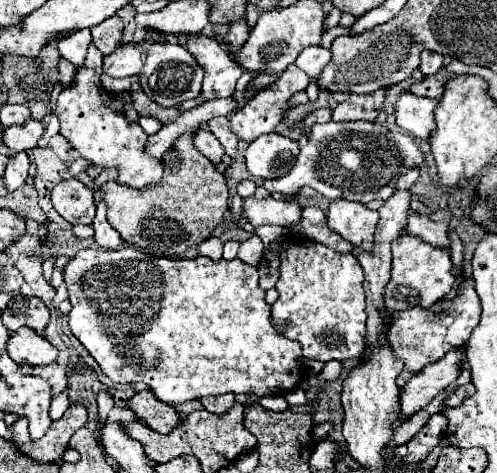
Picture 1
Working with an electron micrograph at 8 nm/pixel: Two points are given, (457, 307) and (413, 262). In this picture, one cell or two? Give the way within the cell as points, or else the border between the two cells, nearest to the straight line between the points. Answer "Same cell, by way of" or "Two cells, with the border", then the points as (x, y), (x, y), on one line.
Two cells, with the border (390, 314), (416, 308), (416, 306), (430, 308), (438, 300), (444, 299)

